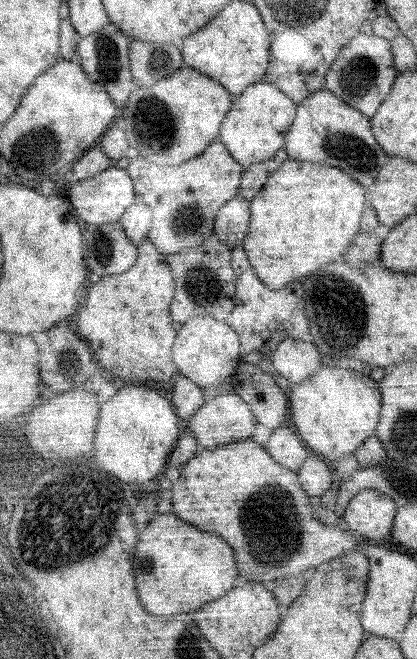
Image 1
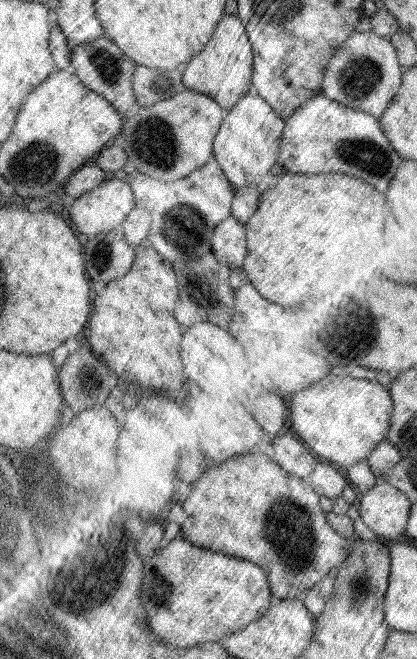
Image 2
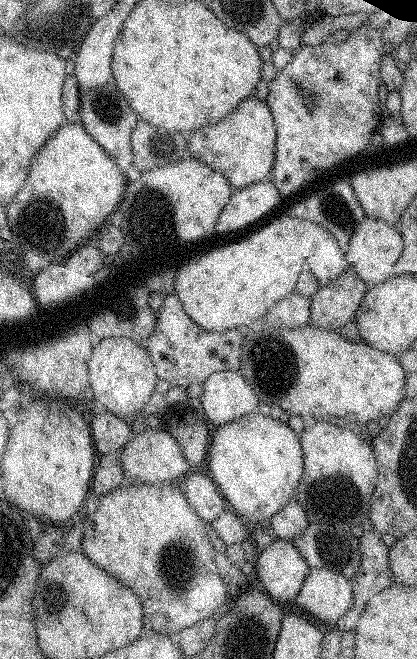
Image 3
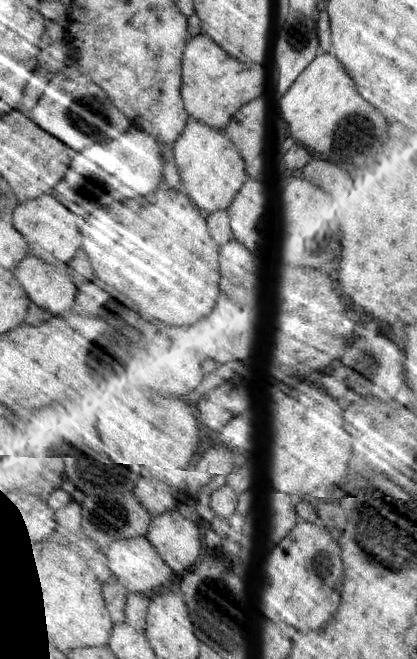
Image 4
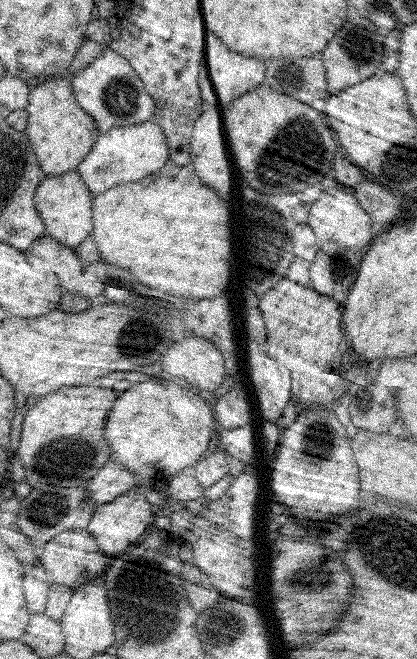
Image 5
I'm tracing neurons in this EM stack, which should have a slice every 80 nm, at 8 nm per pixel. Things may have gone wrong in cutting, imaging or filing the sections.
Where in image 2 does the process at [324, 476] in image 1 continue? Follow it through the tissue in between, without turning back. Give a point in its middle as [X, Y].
[325, 481]

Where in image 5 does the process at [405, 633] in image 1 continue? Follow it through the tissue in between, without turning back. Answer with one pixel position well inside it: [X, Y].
[45, 635]

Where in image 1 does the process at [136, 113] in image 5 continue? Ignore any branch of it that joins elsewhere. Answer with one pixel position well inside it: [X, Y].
[361, 74]

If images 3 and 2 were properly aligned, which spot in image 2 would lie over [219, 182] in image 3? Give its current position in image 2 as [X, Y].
[211, 109]

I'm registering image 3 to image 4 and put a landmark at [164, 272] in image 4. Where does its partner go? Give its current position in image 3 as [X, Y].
[237, 283]

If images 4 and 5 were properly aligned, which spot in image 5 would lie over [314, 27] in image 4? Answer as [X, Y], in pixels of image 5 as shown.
[379, 46]

